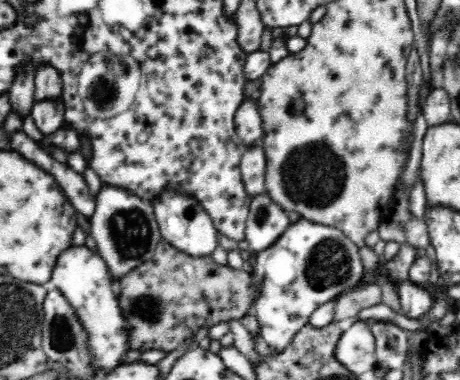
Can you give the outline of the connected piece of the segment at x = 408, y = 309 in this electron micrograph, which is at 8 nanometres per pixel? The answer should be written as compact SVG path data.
M410 279L397 281L398 299L401 310L408 317L419 317L431 308L434 298L425 285L417 284Z

